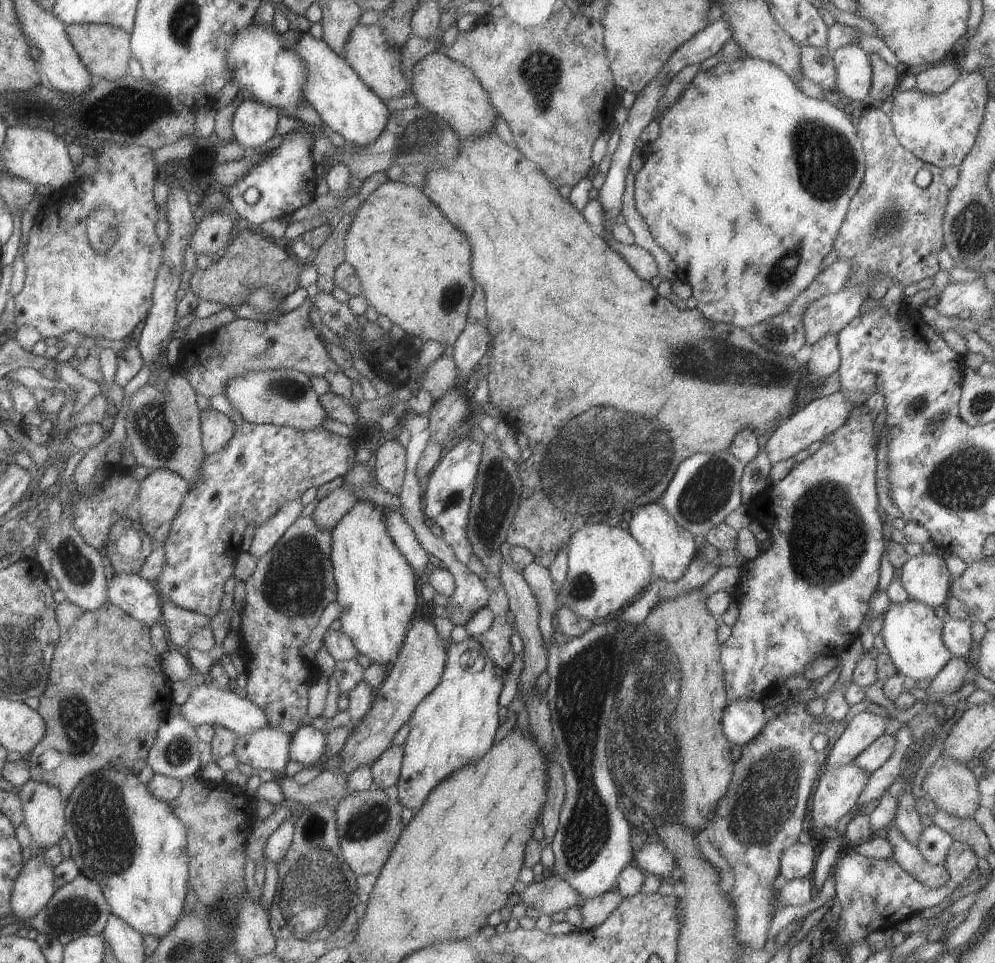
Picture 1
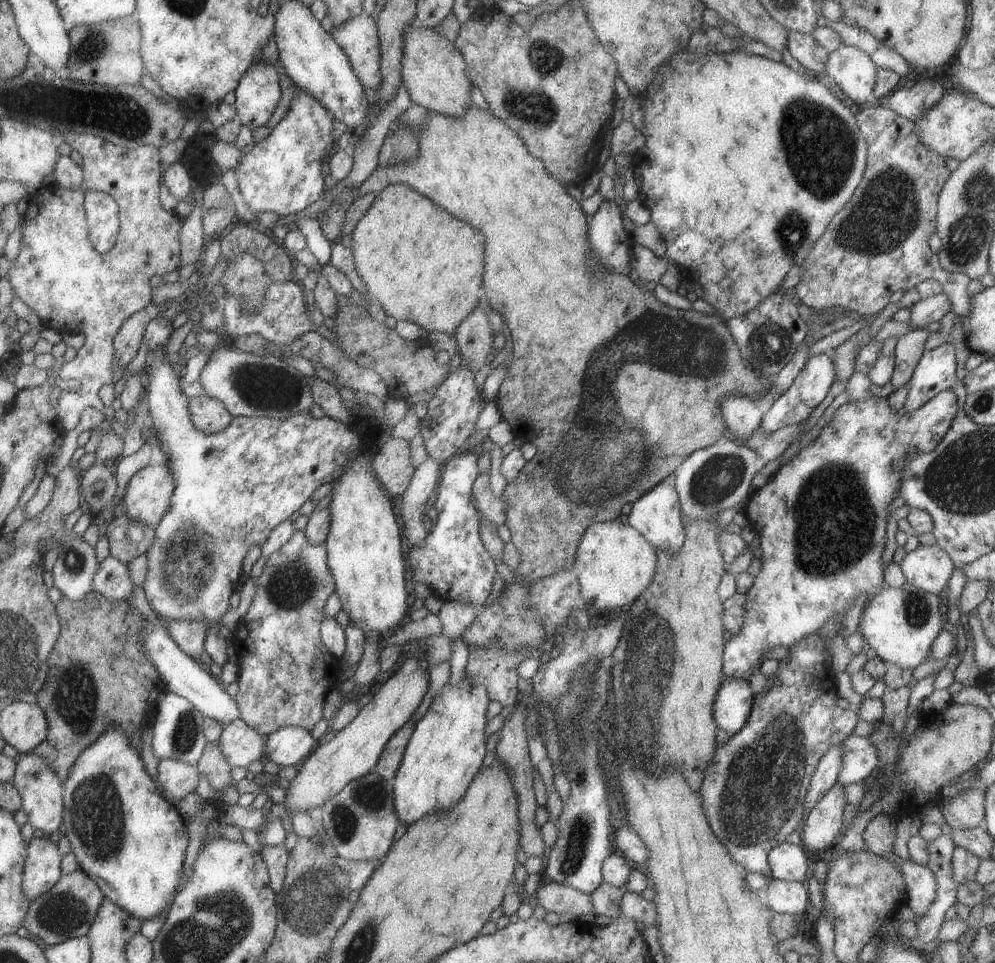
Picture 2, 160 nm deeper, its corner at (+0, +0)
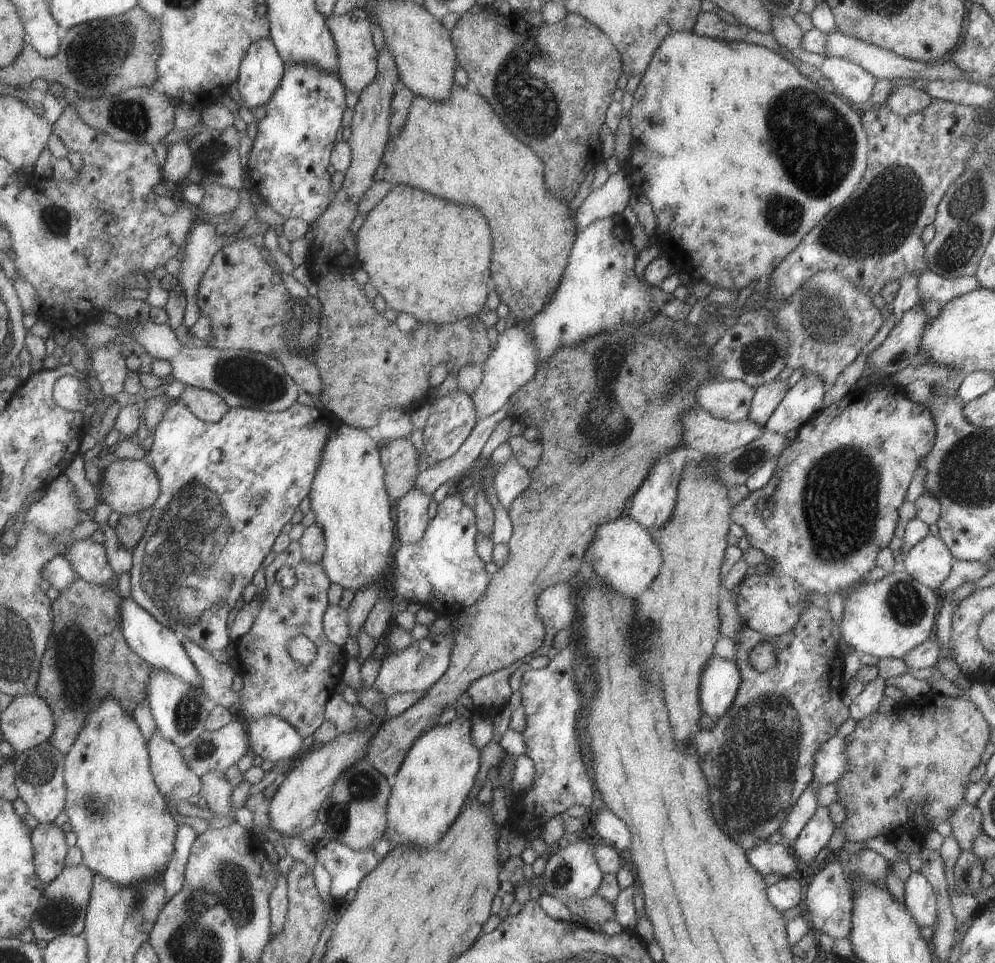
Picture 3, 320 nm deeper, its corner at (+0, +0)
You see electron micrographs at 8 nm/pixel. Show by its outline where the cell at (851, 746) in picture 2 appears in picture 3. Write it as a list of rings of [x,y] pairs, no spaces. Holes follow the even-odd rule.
[[[835,735],[821,744],[819,752],[815,752],[812,780],[819,784],[835,783],[835,780],[839,780],[845,774],[845,768],[845,740]]]

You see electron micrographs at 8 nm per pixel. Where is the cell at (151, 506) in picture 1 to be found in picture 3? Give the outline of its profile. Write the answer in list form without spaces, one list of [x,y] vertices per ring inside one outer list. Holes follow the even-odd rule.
[[[113,460],[102,472],[103,478],[97,487],[99,502],[107,504],[111,512],[121,515],[131,515],[151,508],[159,496],[159,478],[148,460]]]

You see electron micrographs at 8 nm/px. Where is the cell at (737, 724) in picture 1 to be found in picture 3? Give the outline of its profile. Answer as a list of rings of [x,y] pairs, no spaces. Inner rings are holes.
[[[712,655],[699,676],[701,711],[712,720],[721,718],[731,708],[740,684],[741,672],[736,664],[724,656]]]

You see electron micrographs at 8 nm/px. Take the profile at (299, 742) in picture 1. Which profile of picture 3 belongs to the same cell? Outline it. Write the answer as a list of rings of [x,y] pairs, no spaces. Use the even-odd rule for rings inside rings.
[[[263,716],[249,720],[246,725],[249,747],[263,760],[293,760],[303,746],[303,738],[283,718]]]

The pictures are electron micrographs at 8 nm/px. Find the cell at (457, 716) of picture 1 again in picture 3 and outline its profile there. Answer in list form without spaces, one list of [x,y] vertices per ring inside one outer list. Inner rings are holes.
[[[459,715],[445,725],[434,723],[421,736],[417,736],[395,776],[397,781],[391,787],[387,800],[384,838],[391,846],[415,844],[427,848],[437,844],[447,828],[461,813],[461,808],[473,788],[476,773],[479,772],[480,749],[470,742],[471,724]]]

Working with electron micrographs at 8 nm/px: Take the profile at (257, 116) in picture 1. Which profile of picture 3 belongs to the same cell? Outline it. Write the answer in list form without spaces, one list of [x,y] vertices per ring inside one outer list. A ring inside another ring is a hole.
[[[269,38],[249,44],[238,68],[237,92],[250,111],[264,106],[275,92],[286,68]]]

